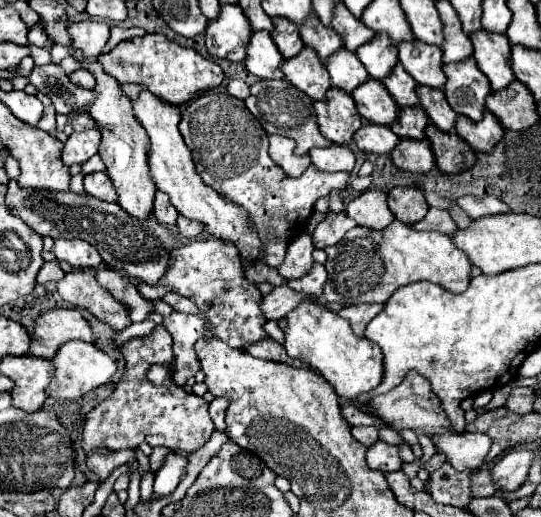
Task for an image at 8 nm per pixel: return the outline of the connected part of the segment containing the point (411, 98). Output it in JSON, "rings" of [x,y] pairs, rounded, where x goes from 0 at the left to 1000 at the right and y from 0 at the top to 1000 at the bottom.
{"rings":[[[734,122],[723,137],[723,145],[715,145],[715,153],[708,153],[708,164],[715,168],[715,176],[723,180],[723,188],[730,191],[730,199],[738,207],[763,207],[774,203],[771,180],[767,180],[767,153],[745,133],[741,122]]]}

